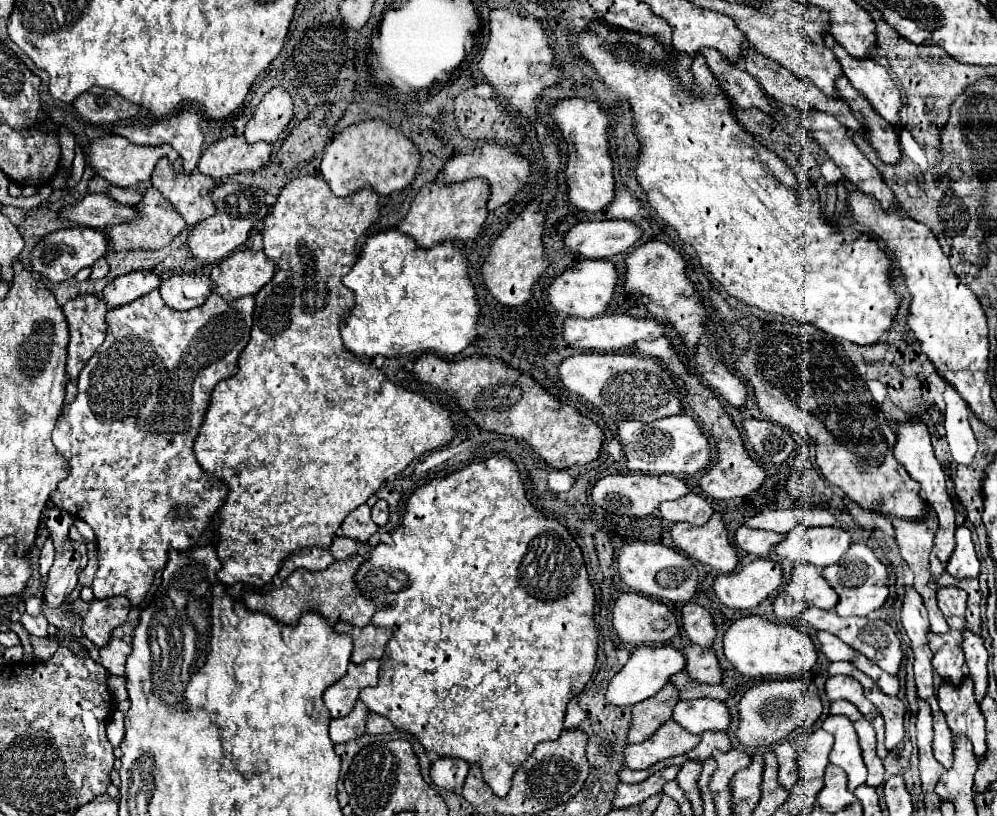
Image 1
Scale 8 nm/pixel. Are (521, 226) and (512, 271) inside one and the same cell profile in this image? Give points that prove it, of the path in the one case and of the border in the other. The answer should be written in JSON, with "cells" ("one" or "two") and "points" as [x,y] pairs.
{"cells":"one","points":[[513,260]]}

